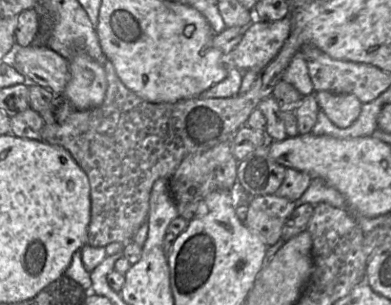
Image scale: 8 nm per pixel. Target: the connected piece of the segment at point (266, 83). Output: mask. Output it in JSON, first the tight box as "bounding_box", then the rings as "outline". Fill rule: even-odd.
{"bounding_box":[41,33,300,248],"outline":[[[290,33],[283,46],[279,50],[277,56],[258,73],[252,87],[245,94],[237,94],[236,96],[228,98],[204,99],[200,97],[195,97],[183,99],[175,103],[153,103],[140,98],[122,83],[122,81],[116,74],[113,64],[108,60],[105,64],[107,90],[103,103],[100,106],[90,110],[74,110],[63,122],[56,124],[45,123],[41,130],[42,140],[49,144],[59,145],[65,148],[72,155],[74,160],[82,168],[82,170],[86,173],[88,177],[90,184],[90,222],[88,224],[87,230],[87,244],[93,247],[105,248],[108,244],[113,242],[126,244],[127,242],[132,241],[133,236],[137,233],[139,228],[146,222],[146,218],[149,212],[149,200],[154,182],[159,178],[170,178],[177,166],[187,155],[202,153],[210,150],[211,148],[215,147],[220,143],[230,142],[236,131],[241,126],[246,124],[251,112],[255,108],[258,108],[257,106],[259,102],[272,94],[274,86],[282,79],[282,75],[288,67],[293,56],[299,51],[300,39],[298,39],[298,37],[294,34]]]}

